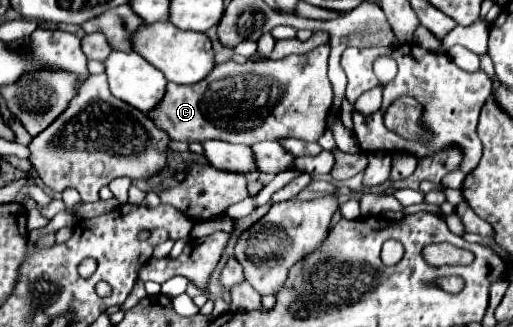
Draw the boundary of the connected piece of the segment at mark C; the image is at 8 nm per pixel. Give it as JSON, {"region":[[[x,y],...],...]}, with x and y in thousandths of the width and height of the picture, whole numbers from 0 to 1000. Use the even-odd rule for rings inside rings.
{"region":[[[630,135],[602,165],[567,165],[552,183],[478,190],[478,196],[442,183],[435,196],[423,196],[423,208],[407,226],[407,245],[396,245],[392,257],[372,257],[368,269],[361,269],[333,251],[322,306],[290,355],[306,373],[306,385],[329,404],[333,428],[357,428],[357,434],[435,428],[481,446],[513,428],[556,428],[556,422],[618,434],[637,398],[637,361],[649,306],[645,251],[637,239],[637,177],[641,177],[641,141]]]}

